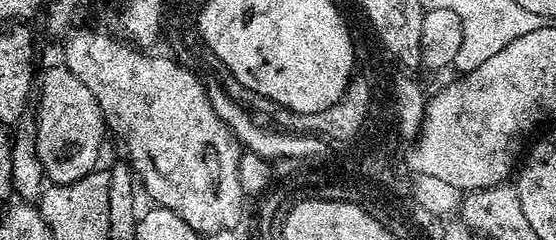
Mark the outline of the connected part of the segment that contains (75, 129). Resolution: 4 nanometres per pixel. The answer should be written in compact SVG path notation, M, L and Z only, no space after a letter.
M64 64L53 65L45 74L40 74L41 106L35 109L37 116L37 151L44 169L44 176L54 185L69 185L83 179L98 168L101 144L107 134L107 118L101 112L101 104L91 95L91 91Z

